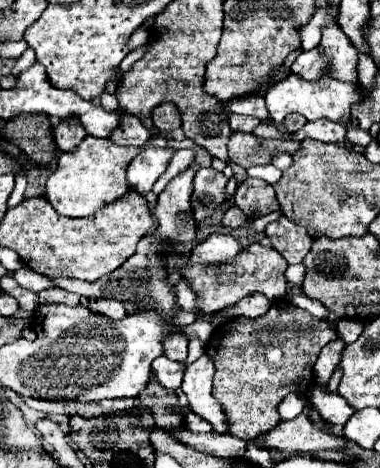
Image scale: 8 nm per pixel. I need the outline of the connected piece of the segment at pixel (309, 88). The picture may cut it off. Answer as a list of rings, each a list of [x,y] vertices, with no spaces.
[[[290,73],[286,79],[274,83],[266,95],[266,107],[270,111],[270,117],[276,125],[280,125],[286,115],[290,113],[300,113],[304,115],[308,121],[316,121],[316,119],[330,119],[330,121],[336,121],[336,123],[342,123],[346,125],[348,123],[348,117],[350,117],[350,105],[360,101],[362,99],[362,87],[358,83],[342,83],[342,81],[336,81],[332,77],[322,77],[320,81],[312,83],[312,81],[304,81],[302,77]]]

